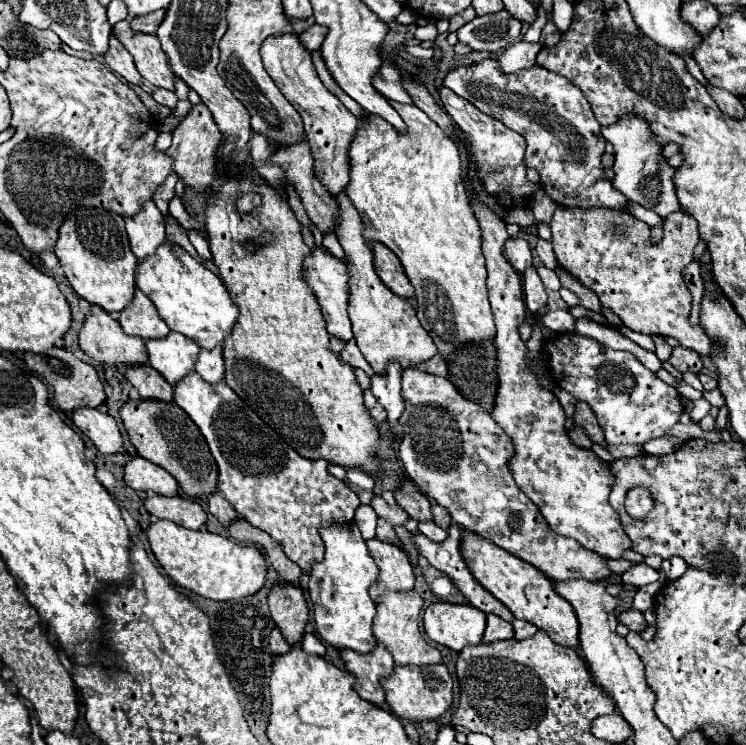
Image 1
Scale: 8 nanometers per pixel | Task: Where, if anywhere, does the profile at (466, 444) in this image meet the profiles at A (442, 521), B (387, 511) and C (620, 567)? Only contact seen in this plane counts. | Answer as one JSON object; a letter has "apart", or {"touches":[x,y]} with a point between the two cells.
{"A":{"touches":[444,508]},"B":"apart","C":{"touches":[608,566]}}

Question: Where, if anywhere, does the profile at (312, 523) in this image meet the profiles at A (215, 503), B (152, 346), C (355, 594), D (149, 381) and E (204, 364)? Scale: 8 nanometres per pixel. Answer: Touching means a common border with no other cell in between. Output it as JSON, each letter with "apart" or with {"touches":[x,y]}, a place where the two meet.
{"A":{"touches":[229,503]},"B":{"touches":[183,377]},"C":{"touches":[323,541]},"D":{"touches":[173,393]},"E":{"touches":[207,380]}}

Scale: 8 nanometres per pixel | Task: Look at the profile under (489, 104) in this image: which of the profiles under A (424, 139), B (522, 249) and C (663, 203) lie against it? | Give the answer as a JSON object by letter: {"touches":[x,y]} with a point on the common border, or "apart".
{"A":"apart","B":"apart","C":{"touches":[621,192]}}

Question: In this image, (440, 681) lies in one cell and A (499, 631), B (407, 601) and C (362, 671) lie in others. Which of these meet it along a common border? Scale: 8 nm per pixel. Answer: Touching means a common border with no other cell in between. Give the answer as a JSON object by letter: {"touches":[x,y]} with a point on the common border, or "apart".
{"A":"apart","B":{"touches":[418,665]},"C":{"touches":[381,684]}}

